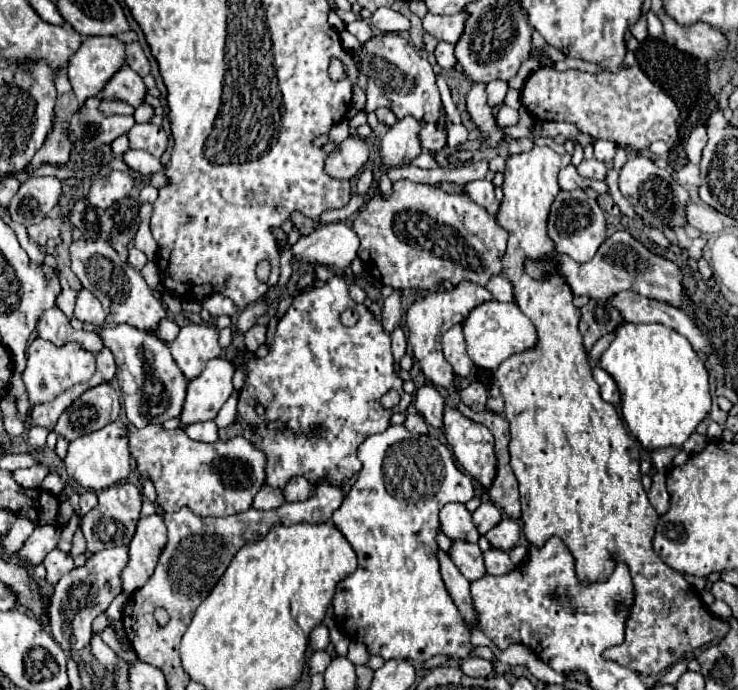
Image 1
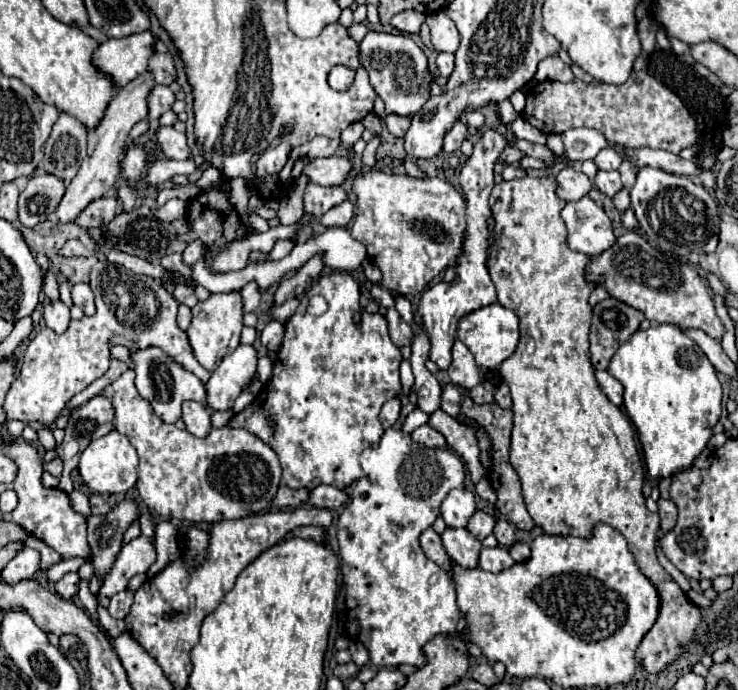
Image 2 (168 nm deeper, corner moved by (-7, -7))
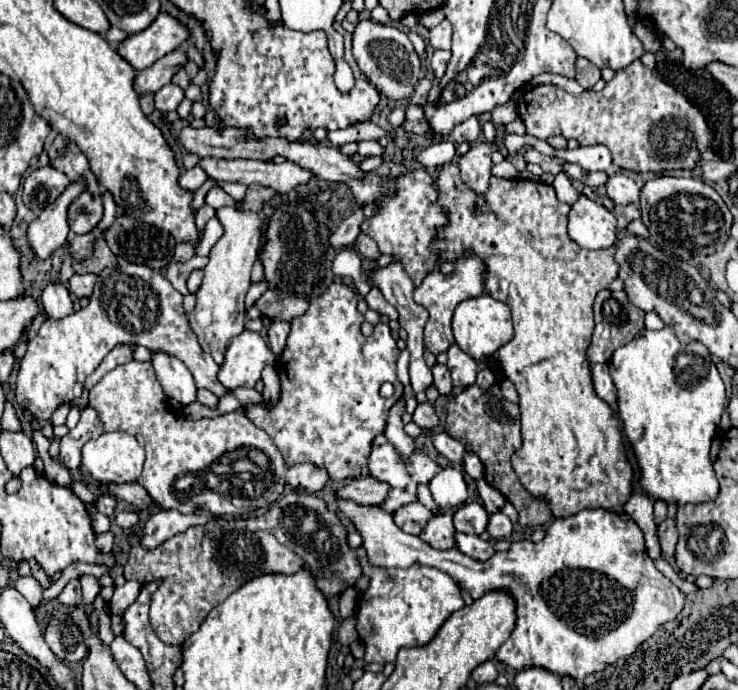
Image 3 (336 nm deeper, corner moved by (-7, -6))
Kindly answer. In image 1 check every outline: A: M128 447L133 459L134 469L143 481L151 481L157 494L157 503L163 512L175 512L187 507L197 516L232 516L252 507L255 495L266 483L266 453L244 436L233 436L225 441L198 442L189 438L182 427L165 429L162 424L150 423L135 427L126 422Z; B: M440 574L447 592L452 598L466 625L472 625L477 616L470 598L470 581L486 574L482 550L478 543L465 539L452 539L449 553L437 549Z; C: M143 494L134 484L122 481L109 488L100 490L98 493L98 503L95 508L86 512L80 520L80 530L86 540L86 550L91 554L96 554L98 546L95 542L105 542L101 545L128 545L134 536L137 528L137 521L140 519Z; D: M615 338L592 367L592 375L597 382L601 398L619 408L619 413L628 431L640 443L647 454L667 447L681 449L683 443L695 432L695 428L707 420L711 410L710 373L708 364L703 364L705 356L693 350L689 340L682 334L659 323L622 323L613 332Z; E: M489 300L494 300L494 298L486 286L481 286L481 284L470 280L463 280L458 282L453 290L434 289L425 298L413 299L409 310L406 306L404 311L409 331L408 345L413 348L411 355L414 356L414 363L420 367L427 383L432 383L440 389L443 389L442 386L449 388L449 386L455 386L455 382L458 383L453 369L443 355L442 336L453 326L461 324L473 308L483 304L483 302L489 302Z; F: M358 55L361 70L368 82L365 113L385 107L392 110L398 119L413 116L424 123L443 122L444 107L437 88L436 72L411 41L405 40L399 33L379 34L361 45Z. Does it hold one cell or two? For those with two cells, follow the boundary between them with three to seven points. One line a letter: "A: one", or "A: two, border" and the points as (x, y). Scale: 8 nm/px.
A: one
B: two, border (448, 553), (452, 563), (470, 580)
C: one
D: two, border (597, 365), (600, 365), (616, 383), (620, 396), (619, 407)
E: one
F: one

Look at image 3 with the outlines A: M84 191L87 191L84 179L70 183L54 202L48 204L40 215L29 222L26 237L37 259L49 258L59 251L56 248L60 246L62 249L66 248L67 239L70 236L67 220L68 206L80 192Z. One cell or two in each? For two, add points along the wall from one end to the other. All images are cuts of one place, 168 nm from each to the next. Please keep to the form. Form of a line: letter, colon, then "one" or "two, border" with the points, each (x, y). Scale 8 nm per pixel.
A: one

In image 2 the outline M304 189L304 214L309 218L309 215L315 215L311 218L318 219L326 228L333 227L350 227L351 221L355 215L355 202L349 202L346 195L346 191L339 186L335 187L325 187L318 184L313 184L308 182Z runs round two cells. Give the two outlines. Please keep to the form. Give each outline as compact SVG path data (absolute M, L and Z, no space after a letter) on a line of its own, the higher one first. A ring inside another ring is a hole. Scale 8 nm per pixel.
M308 182L304 189L304 214L309 218L309 215L315 215L311 218L322 218L324 213L332 208L348 201L346 191L339 186L325 187L318 184Z
M345 202L342 203L328 212L322 215L322 218L319 218L321 225L326 228L333 227L350 227L351 221L355 215L355 202Z

